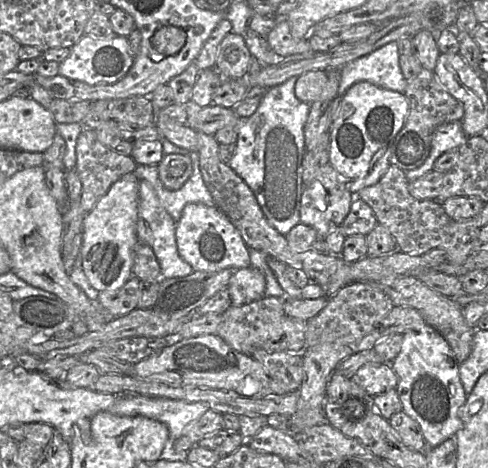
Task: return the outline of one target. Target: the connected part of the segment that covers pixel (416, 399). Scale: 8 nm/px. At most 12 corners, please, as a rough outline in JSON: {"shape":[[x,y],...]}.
{"shape":[[427,323],[391,367],[428,447],[455,437],[468,395],[460,363]]}

